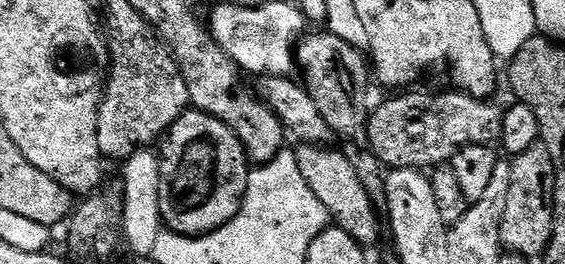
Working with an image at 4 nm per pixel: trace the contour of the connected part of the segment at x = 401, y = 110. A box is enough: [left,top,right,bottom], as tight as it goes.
[368,88,504,172]

